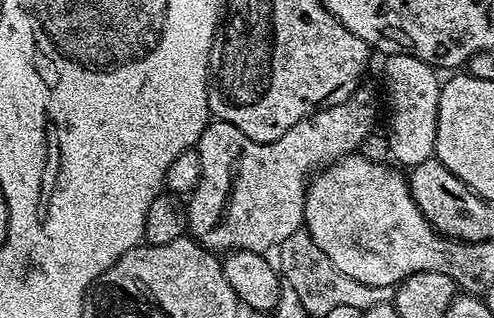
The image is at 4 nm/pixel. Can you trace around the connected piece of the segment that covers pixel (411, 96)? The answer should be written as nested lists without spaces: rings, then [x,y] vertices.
[[[389,54],[383,61],[384,90],[388,93],[386,133],[390,140],[391,161],[411,168],[435,155],[442,78],[436,75],[439,73],[433,67],[409,54]]]

